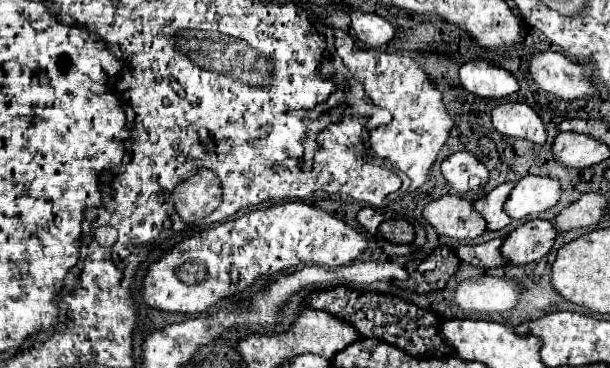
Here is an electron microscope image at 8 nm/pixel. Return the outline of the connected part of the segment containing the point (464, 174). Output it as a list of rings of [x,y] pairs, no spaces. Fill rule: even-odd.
[[[460,151],[442,161],[442,175],[456,191],[472,191],[488,183],[488,169],[472,153]]]

